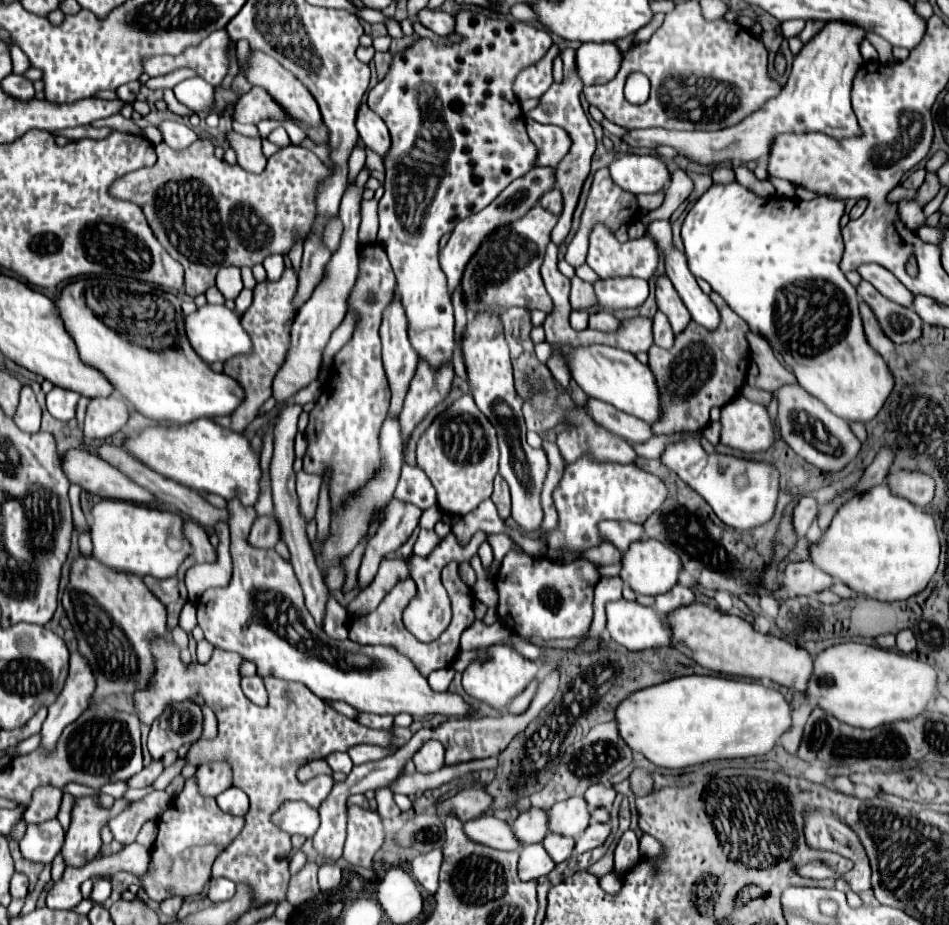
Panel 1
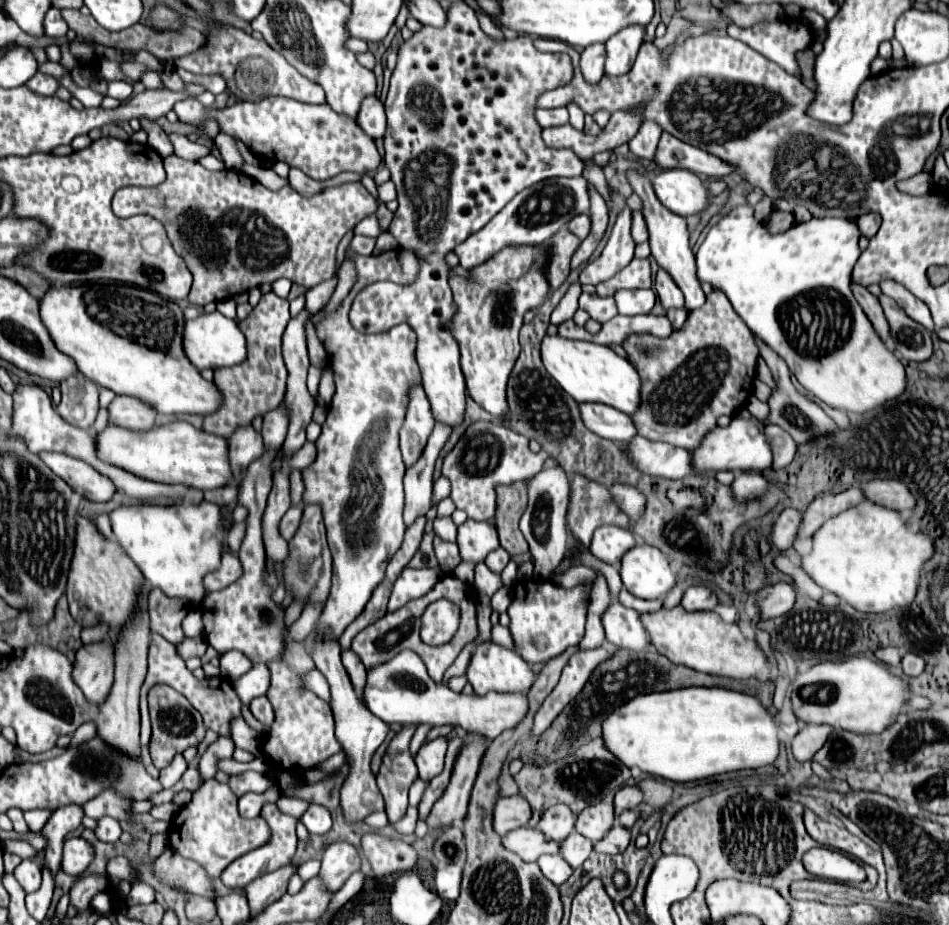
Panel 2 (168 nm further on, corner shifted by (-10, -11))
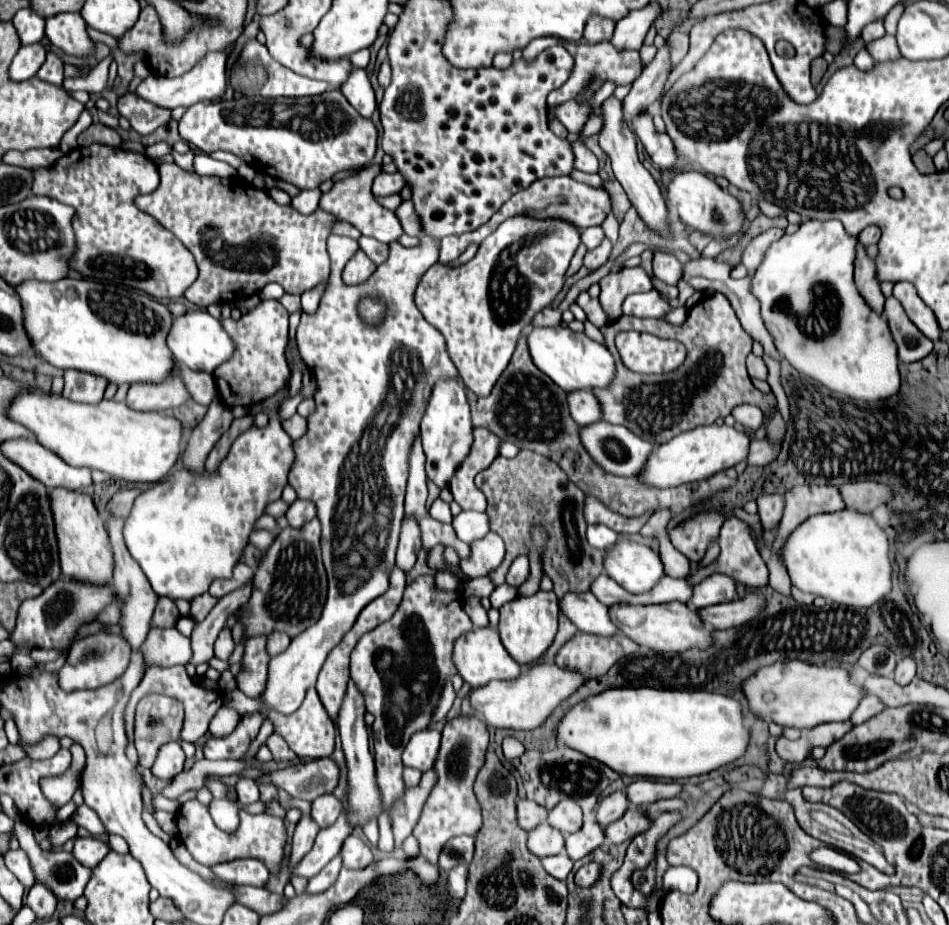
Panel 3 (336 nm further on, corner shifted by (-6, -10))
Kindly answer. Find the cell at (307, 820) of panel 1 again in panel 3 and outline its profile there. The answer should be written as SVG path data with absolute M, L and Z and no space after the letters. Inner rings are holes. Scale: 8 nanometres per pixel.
M320 795L312 801L312 819L320 827L330 827L336 821L336 815L340 815L340 799L334 795Z

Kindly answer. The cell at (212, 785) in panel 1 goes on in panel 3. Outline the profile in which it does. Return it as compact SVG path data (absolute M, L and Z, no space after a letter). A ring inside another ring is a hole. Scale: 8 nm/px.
M324 757L310 763L290 765L256 777L256 783L274 785L288 791L292 797L312 801L324 793L330 793L338 785L338 767L332 759Z

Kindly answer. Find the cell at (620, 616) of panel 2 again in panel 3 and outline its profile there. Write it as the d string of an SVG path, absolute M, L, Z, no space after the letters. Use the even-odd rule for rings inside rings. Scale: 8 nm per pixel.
M594 593L568 595L568 599L562 599L562 611L582 633L600 637L612 637L618 633L618 627L610 619L608 607L600 603Z

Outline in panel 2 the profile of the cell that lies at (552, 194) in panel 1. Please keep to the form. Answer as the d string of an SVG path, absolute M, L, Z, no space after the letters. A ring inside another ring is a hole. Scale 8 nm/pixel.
M580 214L580 216L572 218L568 228L570 228L572 234L576 234L580 240L584 240L584 236L588 236L588 232L590 232L590 216Z

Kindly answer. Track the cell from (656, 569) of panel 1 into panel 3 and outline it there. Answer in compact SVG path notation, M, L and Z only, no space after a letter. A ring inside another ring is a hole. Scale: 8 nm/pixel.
M630 539L616 543L604 561L606 573L630 593L646 593L664 577L660 555Z

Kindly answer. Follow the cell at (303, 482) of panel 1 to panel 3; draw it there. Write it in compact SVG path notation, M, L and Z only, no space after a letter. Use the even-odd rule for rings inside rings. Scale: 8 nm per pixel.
M312 519L302 529L288 529L288 533L276 535L268 547L260 567L254 575L254 591L246 607L250 611L242 617L246 635L270 635L272 631L284 631L296 637L308 629L320 617L326 599L326 571L320 555L320 521Z

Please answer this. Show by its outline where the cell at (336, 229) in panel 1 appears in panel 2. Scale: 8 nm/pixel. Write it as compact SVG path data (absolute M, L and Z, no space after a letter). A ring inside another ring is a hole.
M178 156L163 159L164 170L168 178L154 188L138 188L128 186L114 194L112 208L120 218L128 218L132 214L150 214L160 220L172 240L174 250L184 256L194 284L188 294L188 302L196 306L206 306L208 302L220 302L234 298L236 294L248 292L250 288L262 286L266 282L274 282L278 278L288 278L292 284L312 288L322 280L328 280L336 272L336 248L346 232L354 230L354 224L372 216L380 204L360 182L348 182L334 188L326 188L324 192L304 198L294 192L290 186L284 186L280 192L272 192L264 188L258 180L246 176L238 170L222 170L212 172L200 166L198 162L190 162ZM198 220L198 250L194 240L190 238L190 222Z

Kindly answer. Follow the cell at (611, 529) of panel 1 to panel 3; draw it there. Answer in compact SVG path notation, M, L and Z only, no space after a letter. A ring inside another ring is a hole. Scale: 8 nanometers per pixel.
M588 525L586 537L588 537L588 543L596 549L606 549L608 545L616 543L616 539L618 539L618 535L604 525Z

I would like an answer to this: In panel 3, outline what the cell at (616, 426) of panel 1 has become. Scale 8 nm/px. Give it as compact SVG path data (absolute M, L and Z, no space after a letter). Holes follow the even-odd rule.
M574 391L572 395L568 395L568 403L570 403L572 419L580 427L588 427L602 419L600 401L596 399L596 395L592 391Z

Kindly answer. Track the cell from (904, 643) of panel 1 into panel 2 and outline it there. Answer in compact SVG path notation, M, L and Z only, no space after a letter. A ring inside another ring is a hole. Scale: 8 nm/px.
M908 652L904 658L902 658L902 672L904 676L908 678L914 678L914 676L920 676L924 672L924 660L914 654L914 652Z

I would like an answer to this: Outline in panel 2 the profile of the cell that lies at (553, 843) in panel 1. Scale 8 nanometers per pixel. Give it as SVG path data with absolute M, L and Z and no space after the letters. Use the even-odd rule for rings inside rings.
M572 832L564 842L562 842L562 858L572 866L580 868L584 860L592 854L594 844L586 836L580 836L578 832Z

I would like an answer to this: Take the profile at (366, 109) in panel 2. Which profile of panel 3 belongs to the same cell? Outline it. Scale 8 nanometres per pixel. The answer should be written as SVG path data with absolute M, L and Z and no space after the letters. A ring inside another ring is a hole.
M352 69L348 83L344 83L340 91L364 119L372 117L372 113L376 111L376 99L374 99L374 91L364 69Z

